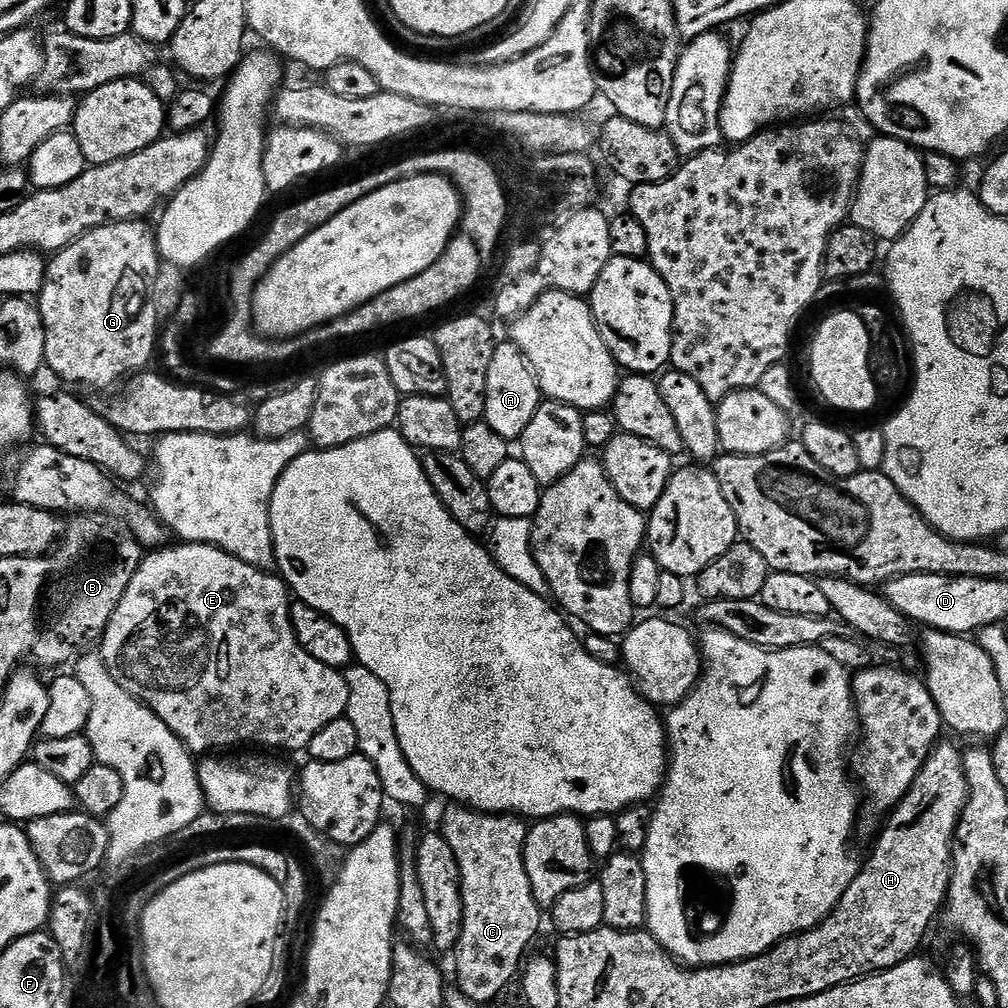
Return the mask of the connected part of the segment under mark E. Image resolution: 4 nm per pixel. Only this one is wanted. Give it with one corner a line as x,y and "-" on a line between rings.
176,542
173,548
169,546
161,547
159,550
152,550
145,555
144,561
140,564
140,569
134,574
134,578
130,582
130,586
126,586
126,594
122,594
122,602
118,602
118,606
114,610
114,614
110,618
110,622
106,626
102,637
102,655
104,657
104,665
110,670
110,674
114,678
114,682
118,682
118,686
122,686
122,690
126,690
136,700
146,705
147,708
158,718
162,718
162,722
166,722
166,726
170,726
170,730
180,739
193,754
212,754
217,750
232,750
235,744
265,744
268,748
281,748
284,752
296,752
307,749
310,738
314,738
314,734
318,734
318,730
322,730
322,726
328,726
330,722
337,720
339,716
345,715
348,710
348,683
344,680
344,672
331,668
330,666
322,666
322,662
318,662
318,658
310,658
310,654
306,654
306,650
302,650
302,646
298,642
298,638
294,634
294,626
292,625
292,605
293,597
290,595
290,589
279,575
272,572
264,572
260,568
250,566
250,562
242,562
242,558
234,558
234,554
230,554
226,550
216,548
212,544
185,544

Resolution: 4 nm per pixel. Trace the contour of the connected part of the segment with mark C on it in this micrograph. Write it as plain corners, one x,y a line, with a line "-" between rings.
452,802
447,807
444,812
444,825
439,825
438,831
446,838
446,842
450,842
450,850
454,850
458,858
464,906
462,934
454,949
454,957
456,956
454,984
471,1002
487,1006
491,1000
496,1000
503,994
504,987
515,976
517,979
529,955
528,947
535,942
536,935
540,932
542,909
534,898
534,890
530,890
530,874
526,874
524,861
529,825
519,816
478,812
475,808
469,808
467,804

